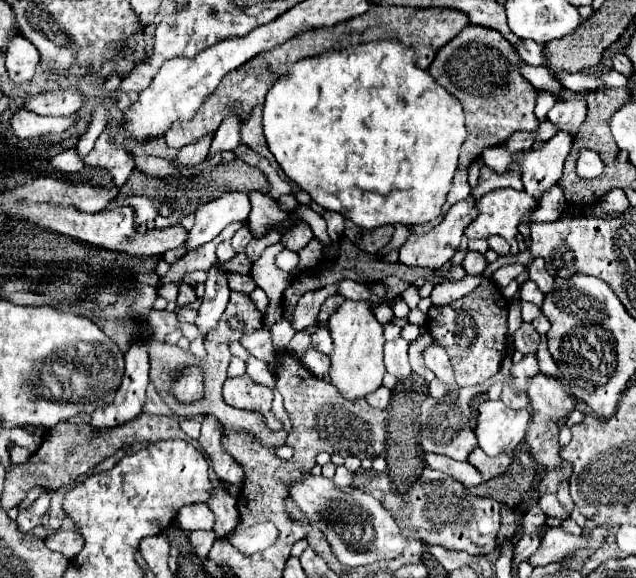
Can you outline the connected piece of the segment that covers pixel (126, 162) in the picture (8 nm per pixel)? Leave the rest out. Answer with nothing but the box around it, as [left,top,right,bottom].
[83,133,133,187]

